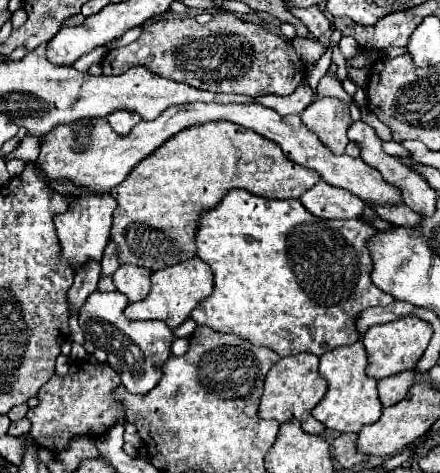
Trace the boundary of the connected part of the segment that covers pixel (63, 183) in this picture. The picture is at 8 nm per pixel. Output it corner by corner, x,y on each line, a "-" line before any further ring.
68,179
50,181
50,187
58,191
60,195
72,195
74,201
70,201
70,207
66,213
54,217
56,233
62,247
62,257
68,259
74,267
82,267
88,259
102,259
104,247
110,239
110,227
112,227
112,213
116,209
116,201
110,193
96,195
96,191
82,191
82,187
74,187

